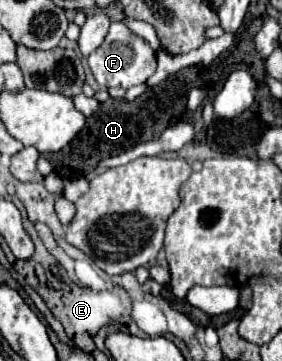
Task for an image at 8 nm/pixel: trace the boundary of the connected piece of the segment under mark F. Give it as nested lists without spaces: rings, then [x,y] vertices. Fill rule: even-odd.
[[[113,22],[103,44],[89,56],[89,68],[99,86],[131,88],[135,84],[147,82],[147,78],[157,68],[157,58],[155,58],[155,50],[143,38],[133,34],[123,22]]]

